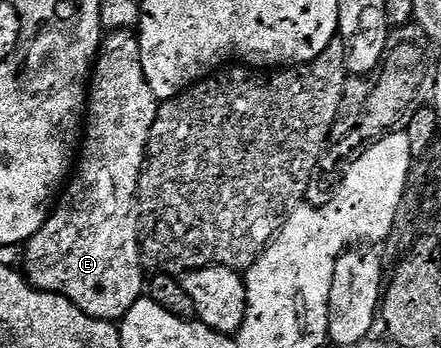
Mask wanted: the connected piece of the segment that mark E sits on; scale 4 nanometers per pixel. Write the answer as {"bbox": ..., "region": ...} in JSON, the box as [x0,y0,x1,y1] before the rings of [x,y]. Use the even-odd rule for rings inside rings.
{"bbox":[20,29,159,324],"region":[[[133,29],[109,31],[103,37],[102,46],[98,50],[98,57],[95,58],[92,67],[91,81],[87,93],[87,112],[84,116],[82,139],[76,160],[76,171],[59,195],[50,219],[42,225],[40,232],[36,232],[36,236],[32,236],[29,242],[25,243],[24,253],[20,258],[21,269],[24,271],[24,277],[30,285],[49,294],[64,296],[72,304],[76,304],[76,308],[80,308],[80,312],[84,312],[96,320],[104,320],[115,324],[121,323],[127,312],[132,308],[132,304],[137,302],[144,294],[144,278],[142,282],[144,267],[142,265],[141,248],[141,211],[137,207],[137,195],[139,178],[142,175],[146,158],[147,140],[150,138],[152,124],[155,123],[155,118],[158,115],[158,108],[159,103],[148,86],[147,77],[144,76],[144,68],[140,64],[140,44],[138,43],[137,33]]]}

